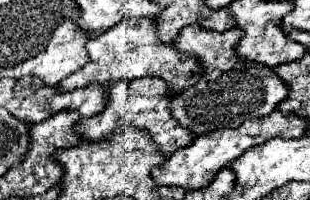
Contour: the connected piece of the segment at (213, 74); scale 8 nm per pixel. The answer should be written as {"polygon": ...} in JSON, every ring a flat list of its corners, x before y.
{"polygon":[[186,26,174,42,178,52,196,56,204,66,198,84,190,86,172,100,174,118,192,134,238,128,250,118,268,116,272,110,276,110,278,100,286,100,286,86,282,84,282,80,278,80,278,74,272,68,242,60,242,56,234,52,238,38,242,38,242,32,238,32,236,28,226,32,206,32,198,26]]}

